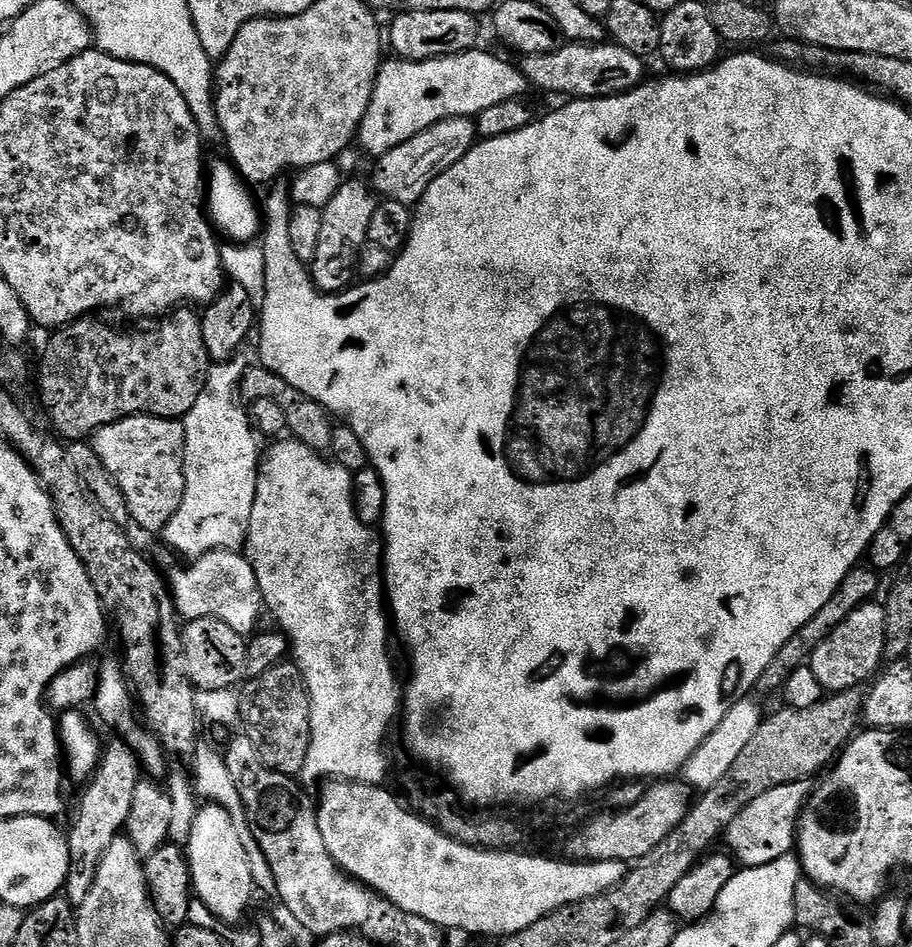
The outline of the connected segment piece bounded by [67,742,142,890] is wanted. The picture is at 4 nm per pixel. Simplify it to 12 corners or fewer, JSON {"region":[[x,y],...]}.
{"region":[[127,743],[107,745],[67,833],[67,887],[92,887],[125,831],[142,779]]}

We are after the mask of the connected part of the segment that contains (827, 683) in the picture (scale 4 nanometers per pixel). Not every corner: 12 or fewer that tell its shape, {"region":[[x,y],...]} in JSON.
{"region":[[858,606],[810,667],[825,693],[859,689],[890,648],[888,609]]}

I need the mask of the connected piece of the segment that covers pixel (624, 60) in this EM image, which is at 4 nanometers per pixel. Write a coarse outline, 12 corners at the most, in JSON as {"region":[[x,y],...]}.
{"region":[[564,42],[524,56],[531,85],[568,98],[617,96],[646,80],[615,42]]}

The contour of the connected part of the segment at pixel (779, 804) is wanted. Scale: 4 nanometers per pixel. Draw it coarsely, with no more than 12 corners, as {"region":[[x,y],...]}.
{"region":[[799,780],[756,798],[725,830],[744,868],[798,844],[810,796]]}

